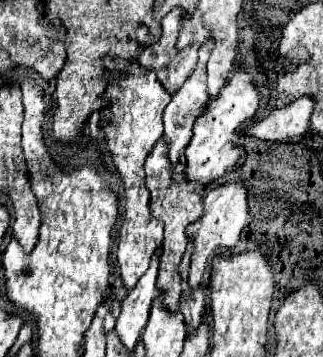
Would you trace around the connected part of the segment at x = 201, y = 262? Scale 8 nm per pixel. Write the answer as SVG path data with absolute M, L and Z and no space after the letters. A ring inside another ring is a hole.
M237 180L237 182L227 182L221 184L217 188L213 188L205 200L203 200L205 212L203 216L189 224L187 232L189 236L193 236L193 256L191 256L191 270L189 270L189 284L197 286L203 280L205 270L211 264L211 258L219 252L223 252L223 248L233 248L239 240L241 230L247 224L249 218L249 190L247 190L247 182L245 180Z

